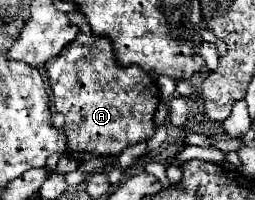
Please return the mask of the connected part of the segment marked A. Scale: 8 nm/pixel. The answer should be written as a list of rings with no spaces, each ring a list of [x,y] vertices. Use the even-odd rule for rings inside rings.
[[[91,33],[91,43],[79,43],[77,39],[65,45],[65,49],[45,63],[45,73],[53,87],[55,109],[65,115],[63,131],[67,133],[69,151],[71,153],[91,153],[95,157],[101,155],[119,155],[125,147],[135,145],[143,139],[151,139],[155,133],[153,115],[159,105],[159,87],[157,83],[137,65],[121,65],[113,53],[113,43],[105,35]]]

